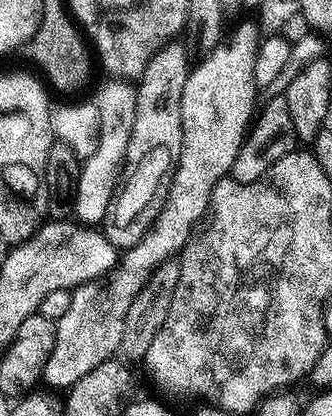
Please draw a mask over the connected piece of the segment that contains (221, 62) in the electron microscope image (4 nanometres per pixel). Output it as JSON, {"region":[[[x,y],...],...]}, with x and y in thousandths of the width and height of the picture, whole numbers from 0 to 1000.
{"region":[[[738,53],[702,72],[702,84],[681,89],[648,118],[602,142],[605,149],[572,166],[563,192],[551,202],[545,231],[545,363],[536,365],[515,425],[494,459],[497,488],[473,514],[473,526],[449,543],[449,555],[352,623],[352,637],[280,678],[256,678],[214,704],[214,733],[172,779],[166,798],[166,837],[154,837],[154,856],[136,877],[133,925],[223,928],[274,885],[298,885],[325,861],[343,858],[361,837],[370,769],[380,767],[383,740],[407,719],[419,697],[443,683],[443,673],[473,644],[524,615],[542,613],[545,599],[569,579],[587,546],[620,522],[630,500],[630,474],[657,433],[681,425],[702,406],[708,375],[720,375],[720,356],[738,344],[738,325],[765,272],[762,233],[780,226],[777,209],[762,202],[762,163],[768,125],[780,99],[780,79],[756,55]]]}

